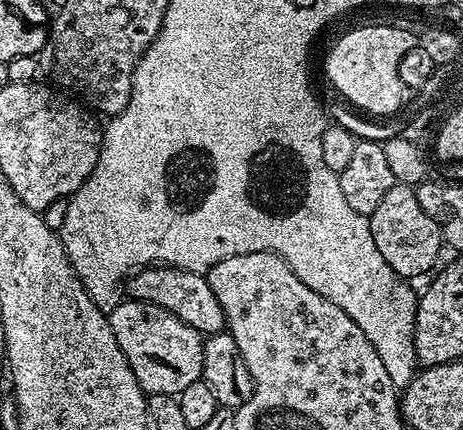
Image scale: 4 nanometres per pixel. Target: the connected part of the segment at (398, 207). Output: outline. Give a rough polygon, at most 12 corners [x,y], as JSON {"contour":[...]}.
{"contour":[[412,186],[385,191],[369,220],[400,279],[436,268],[443,230]]}

